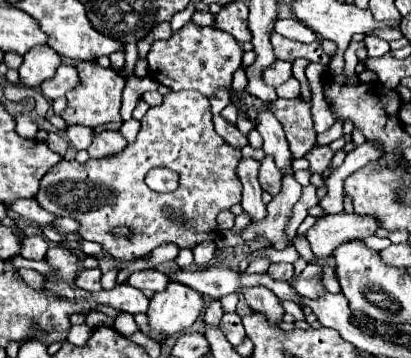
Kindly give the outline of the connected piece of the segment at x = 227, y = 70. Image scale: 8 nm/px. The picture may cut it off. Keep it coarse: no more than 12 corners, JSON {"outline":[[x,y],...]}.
{"outline":[[189,22],[147,54],[171,90],[231,90],[245,50]]}

